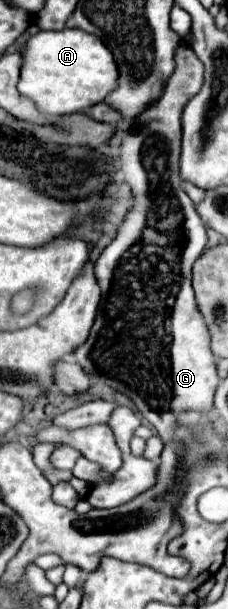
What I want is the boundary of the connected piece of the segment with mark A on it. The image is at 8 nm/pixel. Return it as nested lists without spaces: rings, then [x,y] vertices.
[[[62,29],[62,31],[40,31],[30,37],[22,51],[22,81],[18,81],[18,91],[30,97],[36,107],[50,117],[64,117],[72,113],[84,113],[86,109],[102,103],[108,91],[118,87],[118,65],[110,55],[110,49],[98,39],[98,35],[86,33],[82,29]]]

